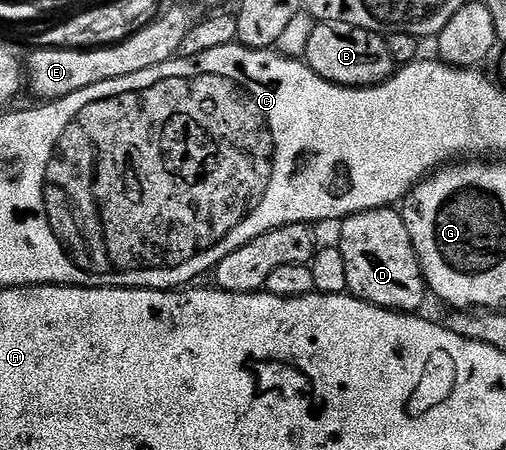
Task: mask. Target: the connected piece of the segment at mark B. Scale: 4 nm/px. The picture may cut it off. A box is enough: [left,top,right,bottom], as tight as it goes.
[303,22,398,87]

